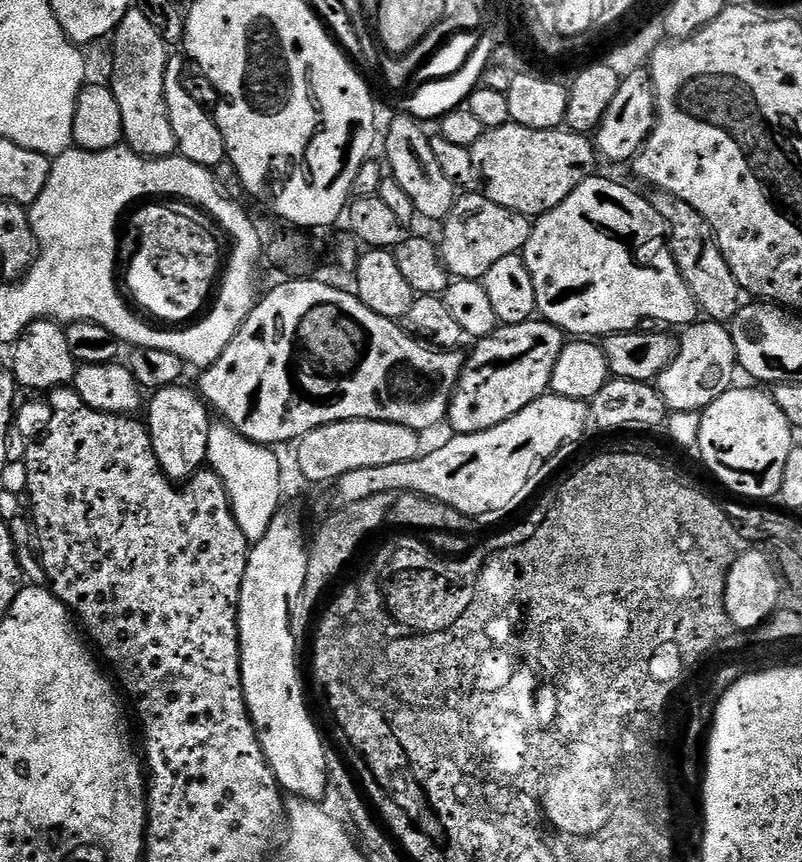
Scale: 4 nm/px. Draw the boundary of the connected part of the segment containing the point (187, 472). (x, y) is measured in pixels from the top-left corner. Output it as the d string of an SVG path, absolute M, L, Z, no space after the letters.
M183 383L157 388L151 393L152 401L147 401L148 420L146 427L152 439L152 449L162 466L162 470L173 482L189 480L193 474L205 467L207 442L213 421L210 409L195 391L184 388Z

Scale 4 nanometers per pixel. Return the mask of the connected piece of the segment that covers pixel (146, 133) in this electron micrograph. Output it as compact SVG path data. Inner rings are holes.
M136 7L128 9L128 13L117 26L112 43L112 80L110 87L114 98L118 98L118 110L122 110L122 130L124 131L123 143L131 151L137 152L150 160L160 160L164 156L173 155L177 151L174 138L174 126L170 126L170 114L166 110L166 66L170 55L169 45L165 44L162 34L154 30L154 25L146 19Z

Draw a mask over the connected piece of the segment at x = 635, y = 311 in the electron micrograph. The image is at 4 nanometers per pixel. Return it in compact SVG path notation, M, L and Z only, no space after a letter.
M593 174L581 182L561 204L554 206L554 210L550 210L545 216L539 217L533 223L532 233L526 242L522 255L526 262L526 270L530 270L530 278L534 282L537 313L548 323L558 326L569 337L603 338L613 336L615 332L635 332L636 327L644 318L654 318L660 326L668 326L666 324L687 326L697 323L696 299L690 294L688 283L682 278L682 274L672 257L672 252L668 249L664 220L658 214L658 210L654 210L654 206L649 202L647 195L641 194L639 196L634 189L627 188L626 185L619 184L616 180L603 180L600 174Z

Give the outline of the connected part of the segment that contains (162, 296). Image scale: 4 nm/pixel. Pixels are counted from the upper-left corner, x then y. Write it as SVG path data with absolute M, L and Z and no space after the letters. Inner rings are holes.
M160 202L149 204L152 205L142 209L132 220L133 226L140 231L140 245L137 246L136 253L128 264L128 288L132 291L133 298L150 315L157 316L160 320L191 321L209 303L214 285L221 275L220 244L194 217L187 216L184 212L175 212L172 208L163 208L160 205L163 203Z

